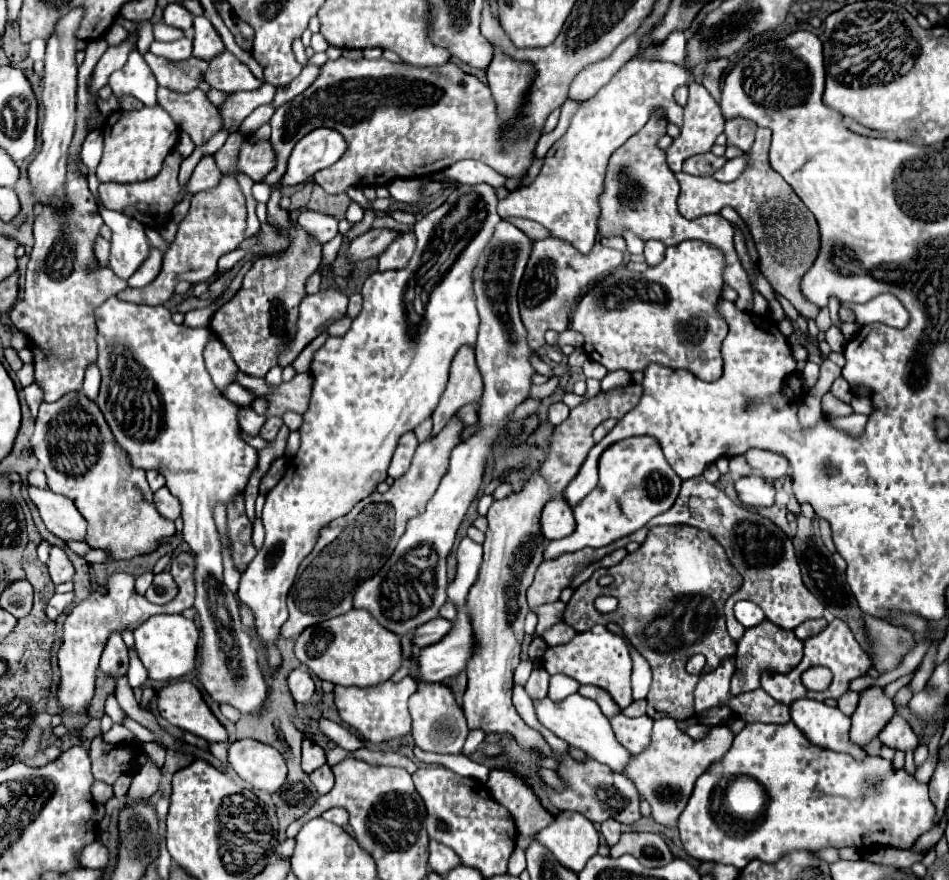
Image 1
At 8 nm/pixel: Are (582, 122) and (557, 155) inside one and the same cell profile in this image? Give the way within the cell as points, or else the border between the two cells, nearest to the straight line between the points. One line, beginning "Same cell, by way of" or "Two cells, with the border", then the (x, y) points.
Same cell, by way of (574, 142)

